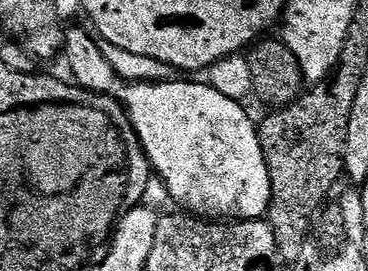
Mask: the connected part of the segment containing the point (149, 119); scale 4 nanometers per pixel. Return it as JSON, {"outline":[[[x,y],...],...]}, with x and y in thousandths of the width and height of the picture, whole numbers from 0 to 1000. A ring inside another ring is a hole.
{"outline":[[[239,103],[177,111],[171,214],[198,266],[196,295],[223,328],[253,343],[288,343],[326,373],[351,421],[351,446],[383,517],[383,539],[405,579],[413,635],[438,649],[448,697],[484,742],[495,775],[549,808],[663,808],[696,815],[731,782],[736,720],[736,646],[720,598],[720,561],[698,494],[701,465],[677,435],[677,417],[658,376],[617,365],[584,336],[565,306],[546,314],[535,299],[337,299],[291,232],[266,140]]]}

